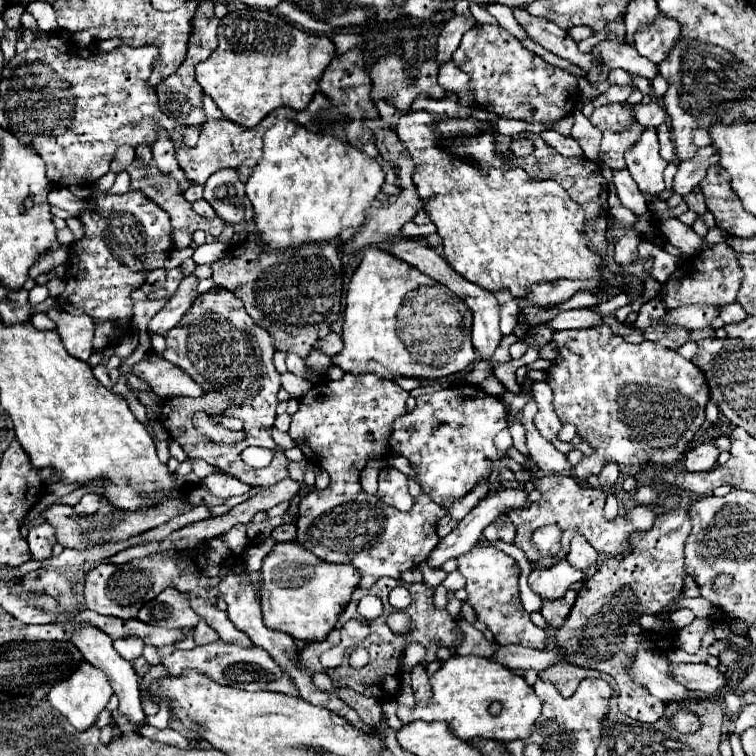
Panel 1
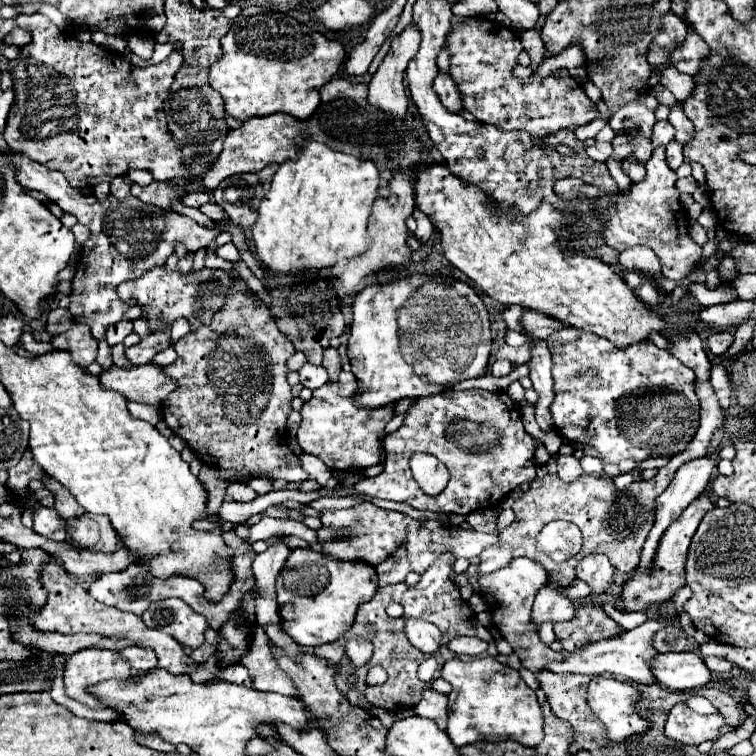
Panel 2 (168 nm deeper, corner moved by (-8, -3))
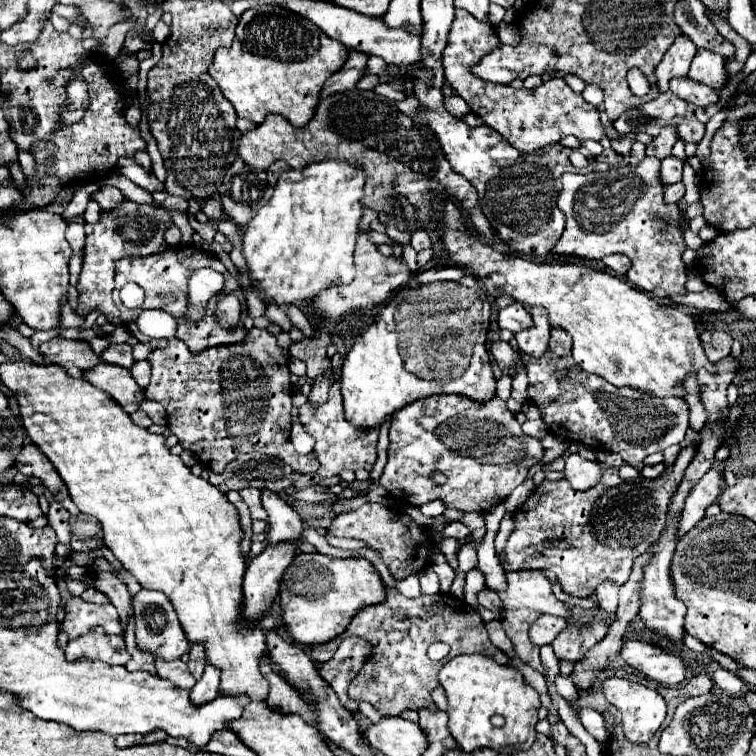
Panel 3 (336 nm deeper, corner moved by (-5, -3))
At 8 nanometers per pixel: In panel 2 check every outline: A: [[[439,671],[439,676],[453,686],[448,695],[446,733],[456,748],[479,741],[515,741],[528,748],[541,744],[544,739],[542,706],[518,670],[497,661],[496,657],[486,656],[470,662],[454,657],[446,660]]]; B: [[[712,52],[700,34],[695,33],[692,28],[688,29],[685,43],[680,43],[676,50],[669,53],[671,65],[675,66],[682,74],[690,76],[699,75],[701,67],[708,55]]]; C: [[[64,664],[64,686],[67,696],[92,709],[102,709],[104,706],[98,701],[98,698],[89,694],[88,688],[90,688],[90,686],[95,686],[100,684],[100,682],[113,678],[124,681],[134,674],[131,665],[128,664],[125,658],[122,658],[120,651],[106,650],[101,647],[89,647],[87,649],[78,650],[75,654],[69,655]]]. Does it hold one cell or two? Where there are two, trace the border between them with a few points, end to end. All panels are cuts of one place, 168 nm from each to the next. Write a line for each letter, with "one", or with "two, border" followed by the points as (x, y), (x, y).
A: one
B: one
C: one

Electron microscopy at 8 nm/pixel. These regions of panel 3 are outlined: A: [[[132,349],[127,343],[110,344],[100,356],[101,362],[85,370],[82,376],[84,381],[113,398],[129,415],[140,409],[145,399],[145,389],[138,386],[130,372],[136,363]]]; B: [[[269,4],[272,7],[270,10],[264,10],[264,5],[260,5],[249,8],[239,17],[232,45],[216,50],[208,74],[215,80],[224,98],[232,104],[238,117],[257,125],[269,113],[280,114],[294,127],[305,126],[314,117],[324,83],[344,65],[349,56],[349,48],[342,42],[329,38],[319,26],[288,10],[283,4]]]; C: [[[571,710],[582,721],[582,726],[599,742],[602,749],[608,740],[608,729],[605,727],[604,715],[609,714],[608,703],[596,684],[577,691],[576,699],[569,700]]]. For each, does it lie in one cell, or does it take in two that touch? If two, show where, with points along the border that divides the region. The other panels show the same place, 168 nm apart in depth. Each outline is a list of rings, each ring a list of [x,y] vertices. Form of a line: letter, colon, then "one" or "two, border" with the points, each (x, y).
A: two, border (101, 361), (116, 363), (129, 369)
B: one
C: two, border (579, 715), (578, 712), (583, 708), (594, 709), (603, 715)

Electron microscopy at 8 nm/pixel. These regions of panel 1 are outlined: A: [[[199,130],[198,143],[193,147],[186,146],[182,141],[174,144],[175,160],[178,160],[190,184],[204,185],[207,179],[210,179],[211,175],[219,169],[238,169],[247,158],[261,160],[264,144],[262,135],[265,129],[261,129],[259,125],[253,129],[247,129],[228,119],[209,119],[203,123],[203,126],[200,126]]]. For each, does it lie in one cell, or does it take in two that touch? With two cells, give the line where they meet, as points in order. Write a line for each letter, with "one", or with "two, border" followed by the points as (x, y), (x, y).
A: one

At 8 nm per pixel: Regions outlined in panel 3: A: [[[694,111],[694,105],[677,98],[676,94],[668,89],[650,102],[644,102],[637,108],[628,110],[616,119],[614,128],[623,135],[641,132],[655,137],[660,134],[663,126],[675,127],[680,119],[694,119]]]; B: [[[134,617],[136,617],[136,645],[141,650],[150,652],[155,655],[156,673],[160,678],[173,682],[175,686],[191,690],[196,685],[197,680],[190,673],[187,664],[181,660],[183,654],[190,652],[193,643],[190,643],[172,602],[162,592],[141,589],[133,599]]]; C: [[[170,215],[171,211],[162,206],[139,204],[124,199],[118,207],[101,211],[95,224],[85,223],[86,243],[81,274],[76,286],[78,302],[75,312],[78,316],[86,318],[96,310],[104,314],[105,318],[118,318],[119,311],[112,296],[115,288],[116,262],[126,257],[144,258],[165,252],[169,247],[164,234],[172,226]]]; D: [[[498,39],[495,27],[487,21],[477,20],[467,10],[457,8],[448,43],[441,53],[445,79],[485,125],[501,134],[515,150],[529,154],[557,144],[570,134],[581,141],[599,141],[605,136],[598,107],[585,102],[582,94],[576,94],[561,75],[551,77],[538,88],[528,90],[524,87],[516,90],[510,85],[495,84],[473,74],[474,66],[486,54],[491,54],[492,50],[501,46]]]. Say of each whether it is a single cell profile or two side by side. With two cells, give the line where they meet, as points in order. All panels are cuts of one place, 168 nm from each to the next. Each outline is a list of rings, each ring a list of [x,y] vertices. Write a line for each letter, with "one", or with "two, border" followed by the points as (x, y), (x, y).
A: one
B: two, border (155, 656), (158, 655), (164, 660), (179, 659)
C: one
D: one

